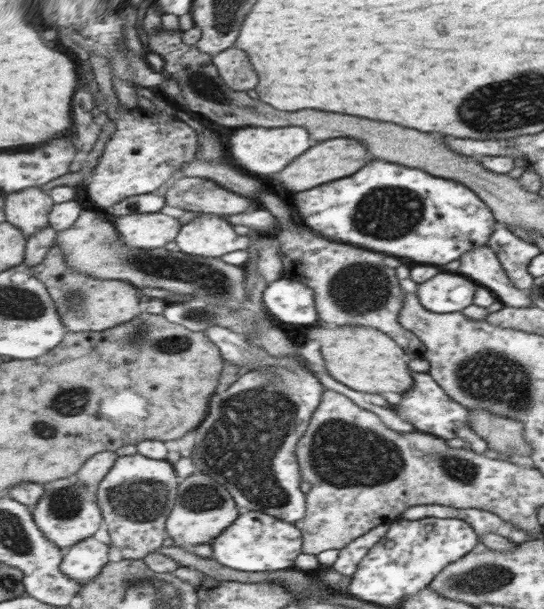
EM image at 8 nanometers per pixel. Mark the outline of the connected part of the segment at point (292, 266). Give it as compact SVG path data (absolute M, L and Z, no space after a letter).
M280 229L276 235L280 242L280 256L283 263L282 278L292 279L307 285L313 289L315 295L315 307L320 321L335 323L337 326L366 326L379 329L391 336L411 359L422 358L425 355L426 346L418 339L414 332L408 331L398 324L398 315L404 307L402 299L406 293L400 291L398 281L394 277L395 269L383 264L384 254L364 249L358 246L344 245L343 242L334 243L322 237L317 237L310 230L290 231Z

